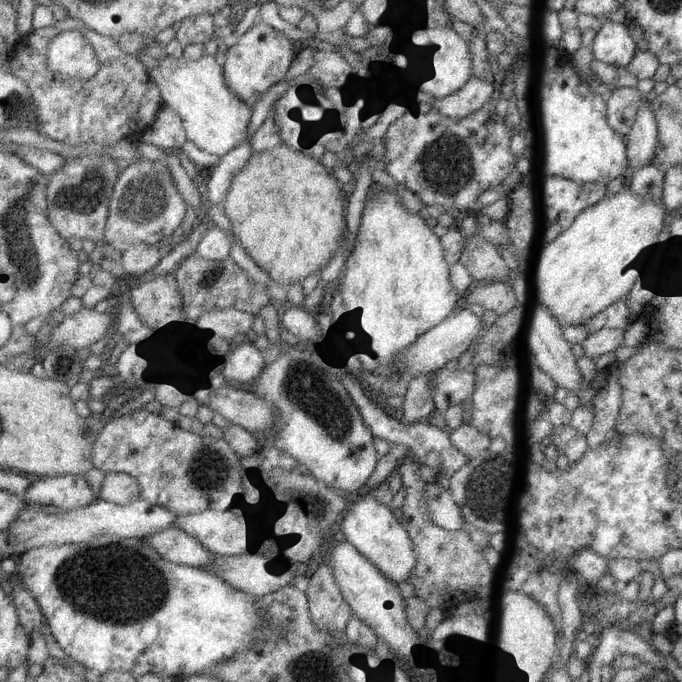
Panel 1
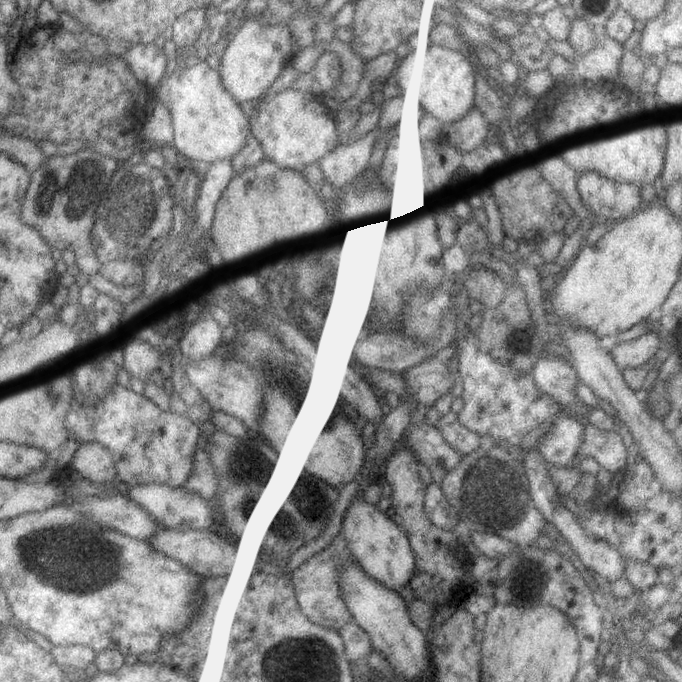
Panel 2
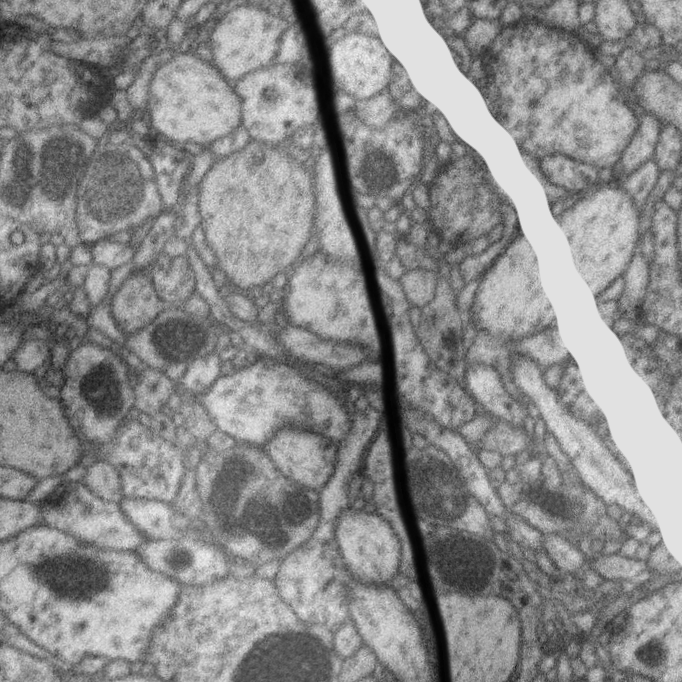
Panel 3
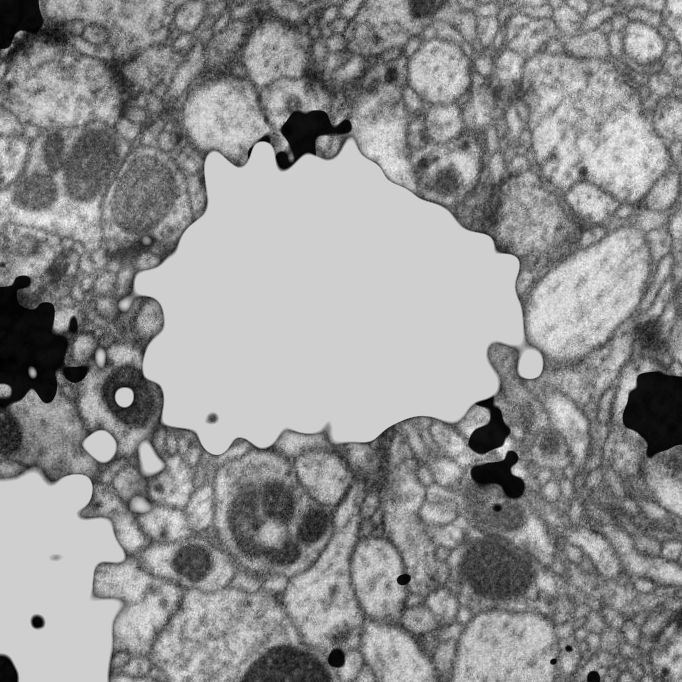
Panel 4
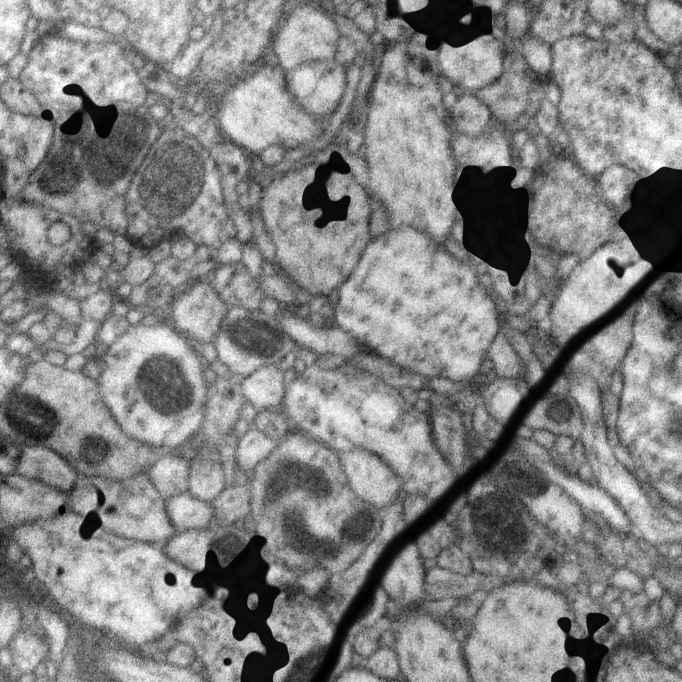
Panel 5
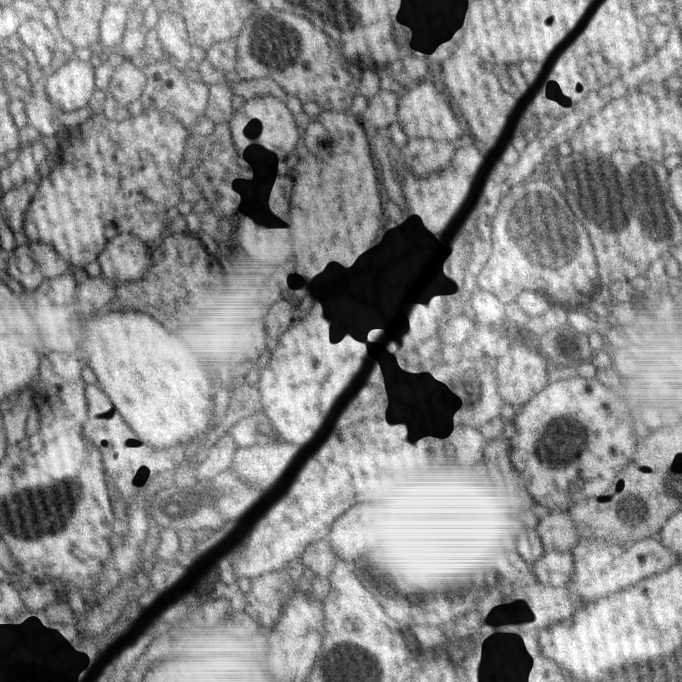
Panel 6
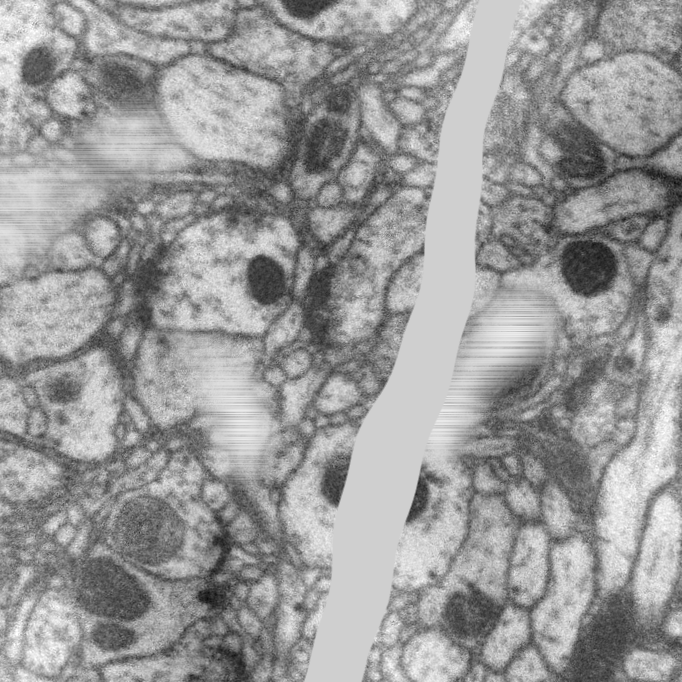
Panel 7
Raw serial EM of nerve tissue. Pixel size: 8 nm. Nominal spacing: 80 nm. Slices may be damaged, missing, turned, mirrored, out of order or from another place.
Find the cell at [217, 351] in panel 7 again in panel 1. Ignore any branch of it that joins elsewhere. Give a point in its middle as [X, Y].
[287, 213]

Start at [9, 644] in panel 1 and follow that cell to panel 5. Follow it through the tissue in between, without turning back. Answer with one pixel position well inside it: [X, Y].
[28, 650]

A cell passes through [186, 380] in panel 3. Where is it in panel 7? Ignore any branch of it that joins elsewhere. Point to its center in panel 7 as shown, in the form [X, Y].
[339, 393]

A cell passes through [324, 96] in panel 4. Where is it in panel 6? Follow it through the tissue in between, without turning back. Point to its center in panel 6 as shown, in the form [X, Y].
[424, 157]

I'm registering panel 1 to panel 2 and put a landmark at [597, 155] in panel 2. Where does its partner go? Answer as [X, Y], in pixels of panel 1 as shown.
[559, 162]

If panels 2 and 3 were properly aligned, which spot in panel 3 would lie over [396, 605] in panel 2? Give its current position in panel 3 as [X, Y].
[380, 588]

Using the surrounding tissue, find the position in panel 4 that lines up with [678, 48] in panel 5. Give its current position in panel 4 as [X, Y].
[647, 66]

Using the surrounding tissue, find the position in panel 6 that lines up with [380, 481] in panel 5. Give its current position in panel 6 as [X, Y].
[351, 525]

